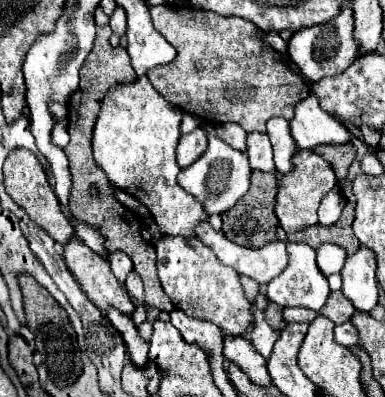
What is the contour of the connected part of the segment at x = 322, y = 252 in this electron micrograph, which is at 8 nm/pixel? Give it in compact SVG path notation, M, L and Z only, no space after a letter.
M325 242L325 244L321 244L321 246L317 248L317 266L319 266L319 270L321 270L325 276L331 276L331 274L335 274L335 272L341 272L343 262L345 262L345 256L347 256L347 252L345 252L341 246Z

